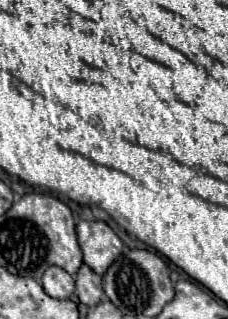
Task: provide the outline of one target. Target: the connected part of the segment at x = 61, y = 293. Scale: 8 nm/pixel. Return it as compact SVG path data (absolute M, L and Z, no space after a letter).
M52 266L44 272L42 286L44 286L48 296L58 298L58 300L66 300L74 294L74 278L58 266Z

